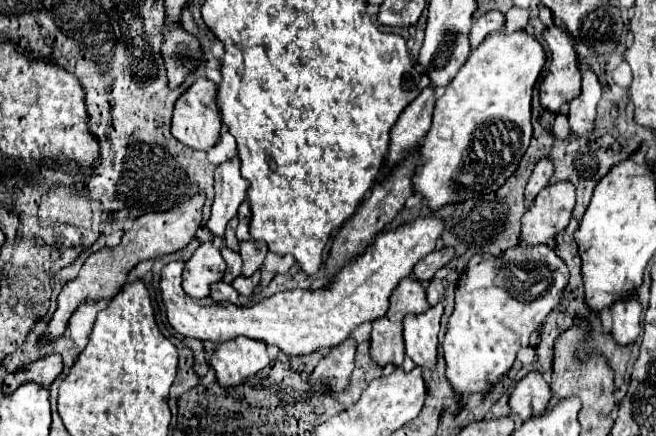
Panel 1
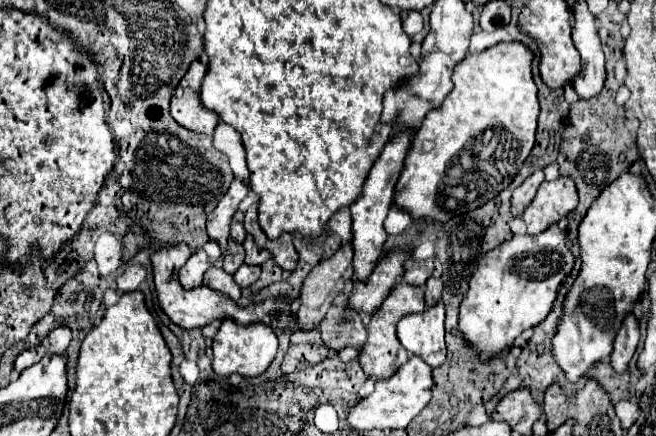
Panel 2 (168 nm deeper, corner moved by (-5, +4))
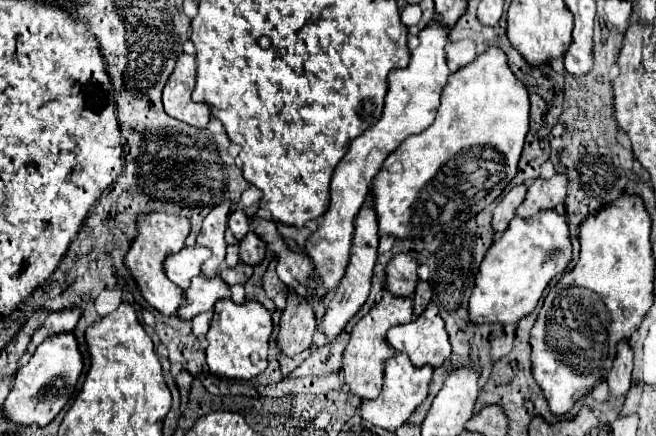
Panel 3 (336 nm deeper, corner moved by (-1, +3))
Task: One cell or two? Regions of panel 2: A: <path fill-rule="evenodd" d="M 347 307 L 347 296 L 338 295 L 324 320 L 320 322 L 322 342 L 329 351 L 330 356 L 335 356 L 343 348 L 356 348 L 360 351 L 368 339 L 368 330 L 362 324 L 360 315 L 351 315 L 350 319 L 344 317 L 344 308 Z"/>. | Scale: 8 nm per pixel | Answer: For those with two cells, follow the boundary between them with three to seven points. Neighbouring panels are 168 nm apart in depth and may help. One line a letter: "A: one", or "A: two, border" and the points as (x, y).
A: one

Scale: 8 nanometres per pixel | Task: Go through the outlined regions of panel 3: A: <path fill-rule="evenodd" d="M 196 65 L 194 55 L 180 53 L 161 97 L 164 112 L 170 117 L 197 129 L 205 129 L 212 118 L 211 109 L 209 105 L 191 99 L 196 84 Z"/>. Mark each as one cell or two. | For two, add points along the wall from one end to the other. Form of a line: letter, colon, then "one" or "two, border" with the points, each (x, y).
A: one

